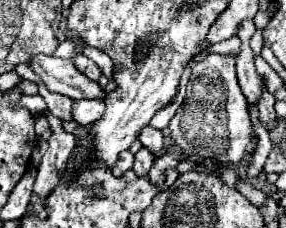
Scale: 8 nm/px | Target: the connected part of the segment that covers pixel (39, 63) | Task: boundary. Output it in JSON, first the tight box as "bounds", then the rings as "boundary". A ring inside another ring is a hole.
{"bounds":[31,55,105,99],"boundary":[[[35,55],[31,69],[43,79],[49,91],[61,93],[69,99],[105,99],[105,91],[99,83],[87,79],[83,73],[77,71],[71,59]]]}

